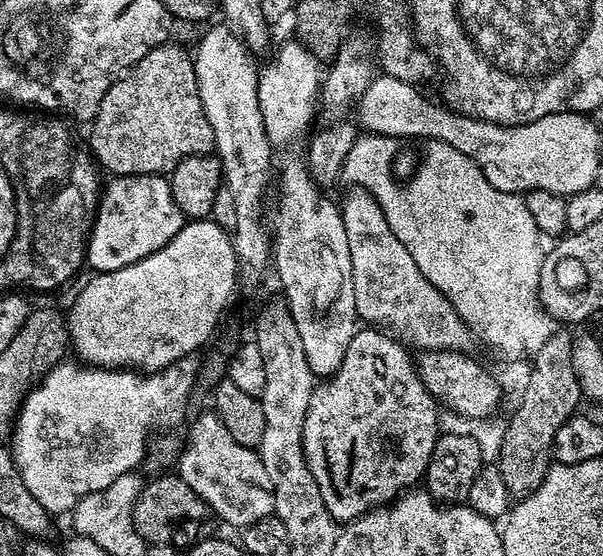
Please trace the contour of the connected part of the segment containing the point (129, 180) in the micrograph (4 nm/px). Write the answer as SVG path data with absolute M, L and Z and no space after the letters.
M119 175L108 181L110 183L105 183L100 192L92 228L87 236L87 263L97 273L123 269L127 265L138 263L140 259L146 259L148 255L167 245L167 241L179 234L187 222L184 212L172 196L170 180L165 175Z

